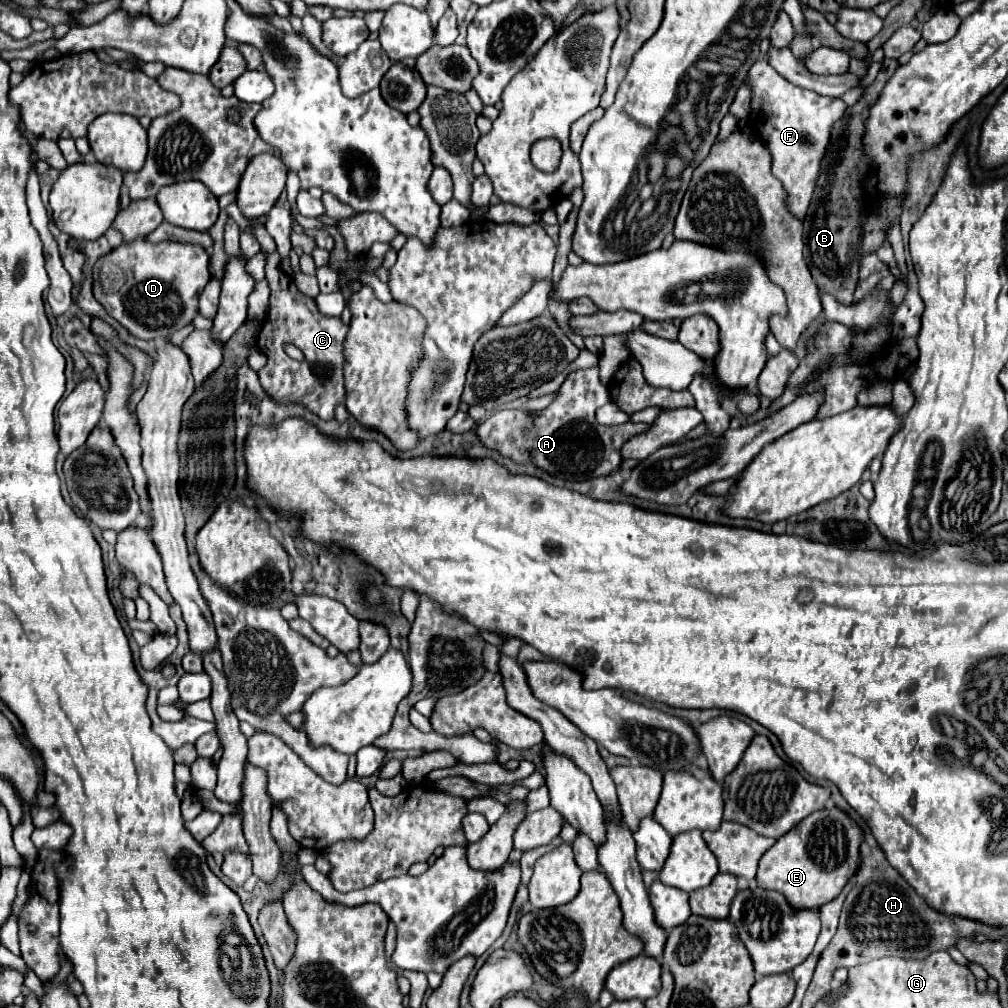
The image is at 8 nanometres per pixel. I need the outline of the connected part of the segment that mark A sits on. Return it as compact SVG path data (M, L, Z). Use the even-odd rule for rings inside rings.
M580 369L568 375L560 387L560 395L540 411L538 417L516 417L516 411L498 411L490 419L476 425L476 437L488 449L496 449L500 455L510 457L514 463L532 463L546 473L566 481L586 481L610 475L622 463L620 449L632 437L648 429L646 423L622 423L614 427L600 427L594 413L598 407L610 401L608 389L600 383L600 369Z

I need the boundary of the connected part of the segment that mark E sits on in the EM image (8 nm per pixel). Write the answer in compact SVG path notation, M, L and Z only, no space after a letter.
M820 809L782 835L762 855L756 875L758 887L782 893L794 909L816 909L832 901L856 873L860 863L860 843L862 831L846 813L840 809Z

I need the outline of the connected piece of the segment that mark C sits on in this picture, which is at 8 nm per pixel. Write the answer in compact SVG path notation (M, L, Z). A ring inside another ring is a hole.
M278 251L266 253L266 279L270 285L270 309L262 321L258 347L268 357L268 363L258 371L264 391L276 403L304 403L308 411L324 421L334 419L334 409L344 401L344 337L348 325L340 317L326 317L318 311L316 299L298 291L292 277L280 269ZM292 343L304 353L302 361L286 355L284 345Z

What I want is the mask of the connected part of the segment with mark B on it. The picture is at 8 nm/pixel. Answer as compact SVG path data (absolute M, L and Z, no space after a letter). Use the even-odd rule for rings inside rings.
M884 59L882 71L874 79L872 87L866 87L862 99L848 107L844 119L836 121L832 127L830 145L826 149L822 171L816 181L816 193L812 195L812 205L804 217L804 259L808 269L820 289L820 293L830 293L844 305L854 303L854 289L858 283L858 265L854 249L860 241L860 173L864 171L864 153L862 153L862 137L864 137L864 121L868 119L870 105L878 99L886 81L898 67L896 59Z

